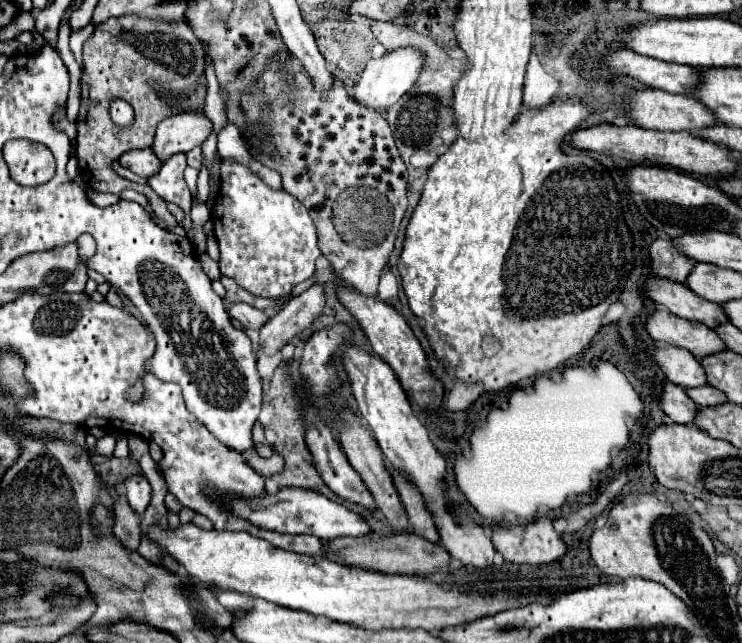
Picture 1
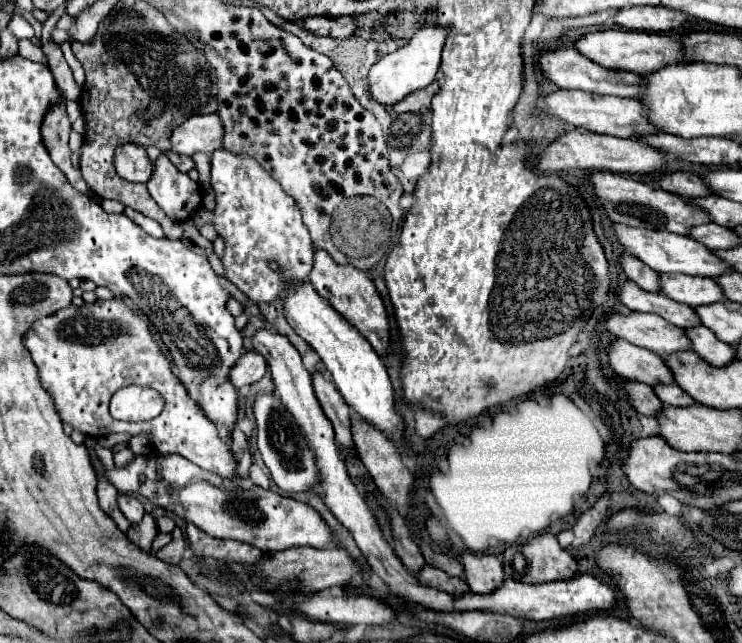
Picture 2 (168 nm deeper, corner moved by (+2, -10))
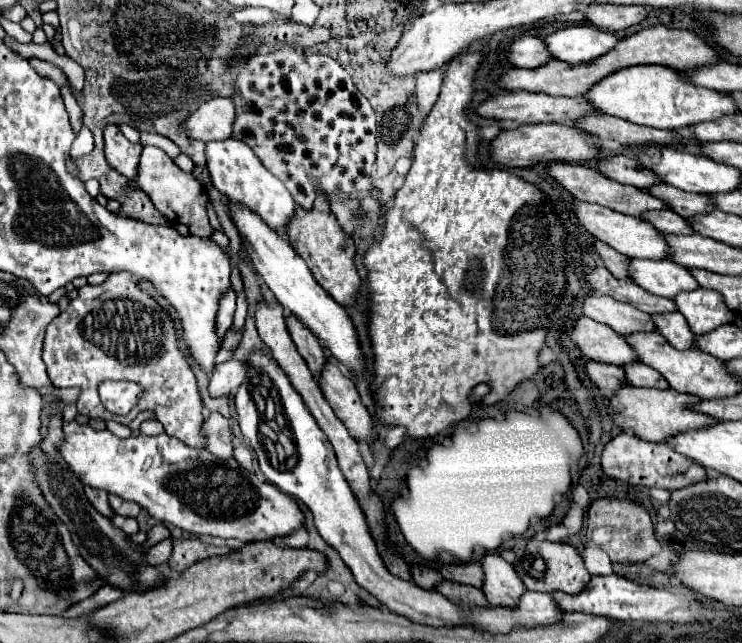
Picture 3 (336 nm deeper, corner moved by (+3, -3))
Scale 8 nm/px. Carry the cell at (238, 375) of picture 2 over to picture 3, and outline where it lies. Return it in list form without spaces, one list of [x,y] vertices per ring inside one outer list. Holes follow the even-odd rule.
[[[237,359],[225,361],[215,367],[209,383],[209,393],[211,397],[233,395],[237,387],[241,387],[243,379],[245,379],[245,361],[237,361]]]

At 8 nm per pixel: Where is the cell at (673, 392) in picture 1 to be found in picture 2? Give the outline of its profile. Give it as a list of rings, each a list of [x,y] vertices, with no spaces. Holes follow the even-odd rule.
[[[636,380],[624,382],[624,392],[628,396],[628,404],[644,416],[654,416],[654,410],[658,410],[658,406],[662,406],[662,402],[658,402],[658,398],[654,398],[650,386],[646,386],[642,382],[636,382]]]

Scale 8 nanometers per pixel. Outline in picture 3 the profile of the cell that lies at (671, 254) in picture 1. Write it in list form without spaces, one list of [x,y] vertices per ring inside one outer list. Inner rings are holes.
[[[597,241],[595,243],[595,251],[599,253],[599,257],[603,259],[605,267],[617,277],[617,279],[629,279],[629,257],[621,255],[619,251],[613,251],[613,247],[609,247],[607,243],[601,243]]]

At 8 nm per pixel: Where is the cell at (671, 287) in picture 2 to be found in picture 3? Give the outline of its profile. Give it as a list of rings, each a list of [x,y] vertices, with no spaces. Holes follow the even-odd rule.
[[[631,259],[629,277],[649,293],[669,299],[683,291],[697,289],[697,279],[693,279],[691,271],[675,261]]]

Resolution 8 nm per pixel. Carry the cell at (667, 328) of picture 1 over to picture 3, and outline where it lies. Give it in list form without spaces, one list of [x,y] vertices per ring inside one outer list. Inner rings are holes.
[[[591,295],[583,303],[583,313],[597,323],[613,327],[619,335],[633,335],[643,331],[657,331],[649,313],[635,309],[633,305],[615,301],[607,295]]]

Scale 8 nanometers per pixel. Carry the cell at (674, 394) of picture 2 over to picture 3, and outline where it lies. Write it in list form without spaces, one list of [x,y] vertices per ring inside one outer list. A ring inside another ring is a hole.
[[[643,363],[625,365],[625,375],[627,375],[629,385],[633,385],[633,387],[669,389],[669,383],[665,383],[665,377],[659,371],[653,371],[651,367],[645,367]]]

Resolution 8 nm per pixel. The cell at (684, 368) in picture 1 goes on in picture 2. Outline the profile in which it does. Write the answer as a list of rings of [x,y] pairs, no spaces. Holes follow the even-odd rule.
[[[616,338],[608,348],[608,364],[616,376],[638,380],[648,386],[654,382],[674,382],[662,358],[646,348],[638,348],[622,338]]]

